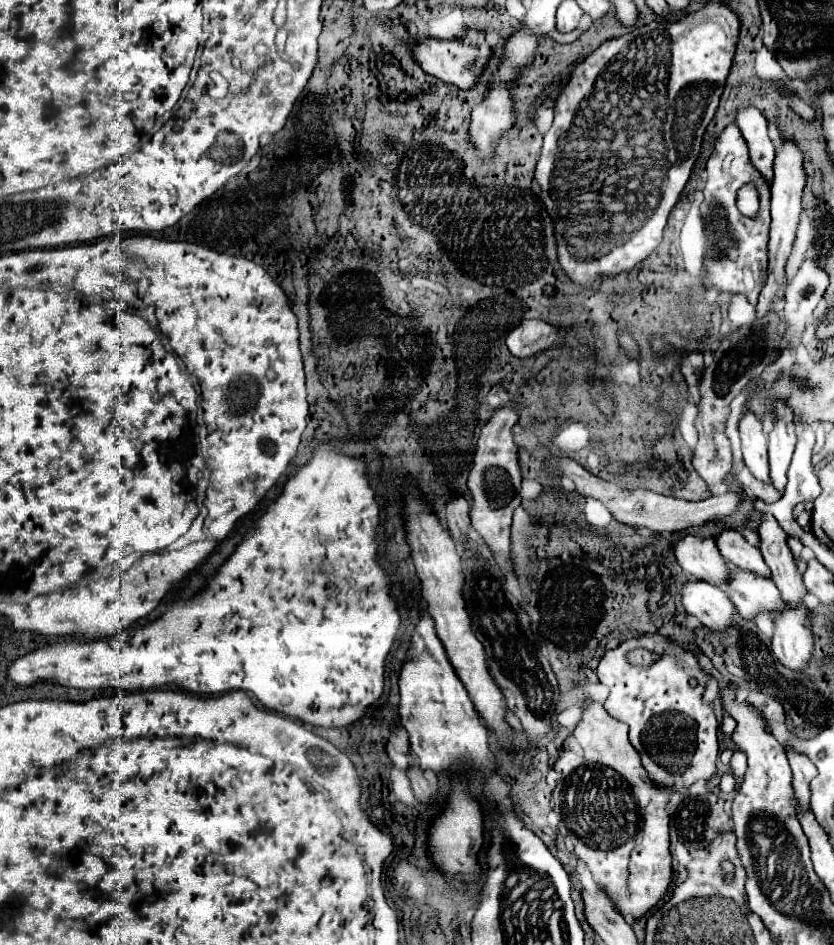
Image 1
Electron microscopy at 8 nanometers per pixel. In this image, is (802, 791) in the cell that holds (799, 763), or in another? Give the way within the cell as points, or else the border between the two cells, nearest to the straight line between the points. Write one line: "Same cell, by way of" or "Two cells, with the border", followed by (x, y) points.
Same cell, by way of (797, 772)

